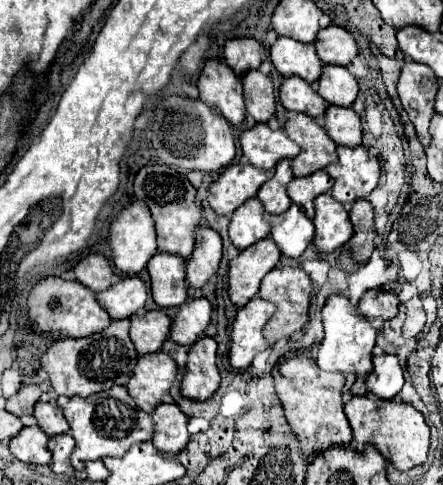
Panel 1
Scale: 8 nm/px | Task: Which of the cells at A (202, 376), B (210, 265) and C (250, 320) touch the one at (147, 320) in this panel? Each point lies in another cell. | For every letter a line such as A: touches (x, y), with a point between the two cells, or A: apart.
A: apart
B: apart
C: apart

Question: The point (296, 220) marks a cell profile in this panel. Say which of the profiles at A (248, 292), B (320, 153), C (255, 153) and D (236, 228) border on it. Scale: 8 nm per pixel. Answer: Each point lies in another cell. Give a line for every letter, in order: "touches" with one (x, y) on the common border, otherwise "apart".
A: touches (276, 244)
B: apart
C: apart
D: touches (268, 224)

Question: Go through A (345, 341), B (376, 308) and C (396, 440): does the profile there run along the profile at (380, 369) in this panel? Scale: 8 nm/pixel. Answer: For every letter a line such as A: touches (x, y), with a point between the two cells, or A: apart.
A: touches (372, 365)
B: apart
C: touches (383, 398)

